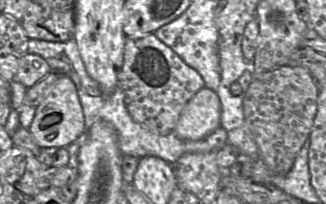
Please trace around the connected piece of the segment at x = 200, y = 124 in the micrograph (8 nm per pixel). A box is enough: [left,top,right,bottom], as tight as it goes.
[174,86,220,140]

